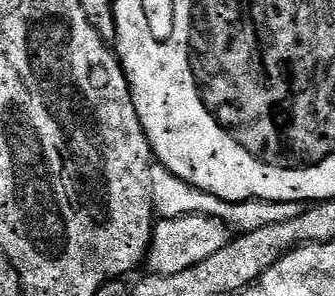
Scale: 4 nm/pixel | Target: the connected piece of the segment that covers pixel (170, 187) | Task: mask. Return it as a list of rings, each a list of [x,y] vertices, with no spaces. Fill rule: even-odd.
[[[160,164],[151,168],[151,200],[154,211],[161,218],[182,218],[185,214],[202,214],[208,218],[218,218],[230,228],[244,232],[254,230],[267,224],[275,224],[283,220],[291,220],[299,216],[303,209],[300,202],[224,202],[219,196],[211,196],[175,176],[170,170]]]

